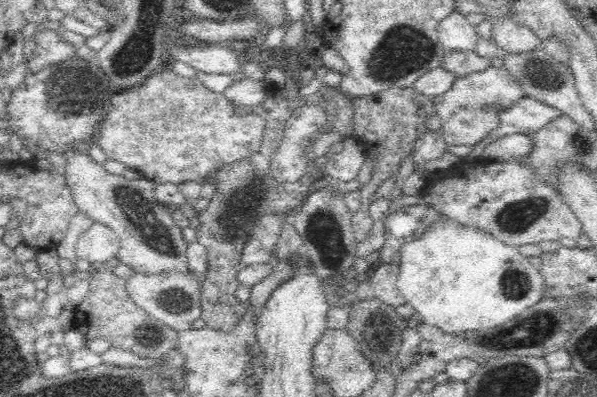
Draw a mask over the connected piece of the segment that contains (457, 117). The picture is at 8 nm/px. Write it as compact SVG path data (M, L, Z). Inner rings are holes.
M492 65L470 75L455 77L444 94L431 99L441 121L447 145L475 145L496 127L500 107L516 103L526 96L521 83L506 67Z

